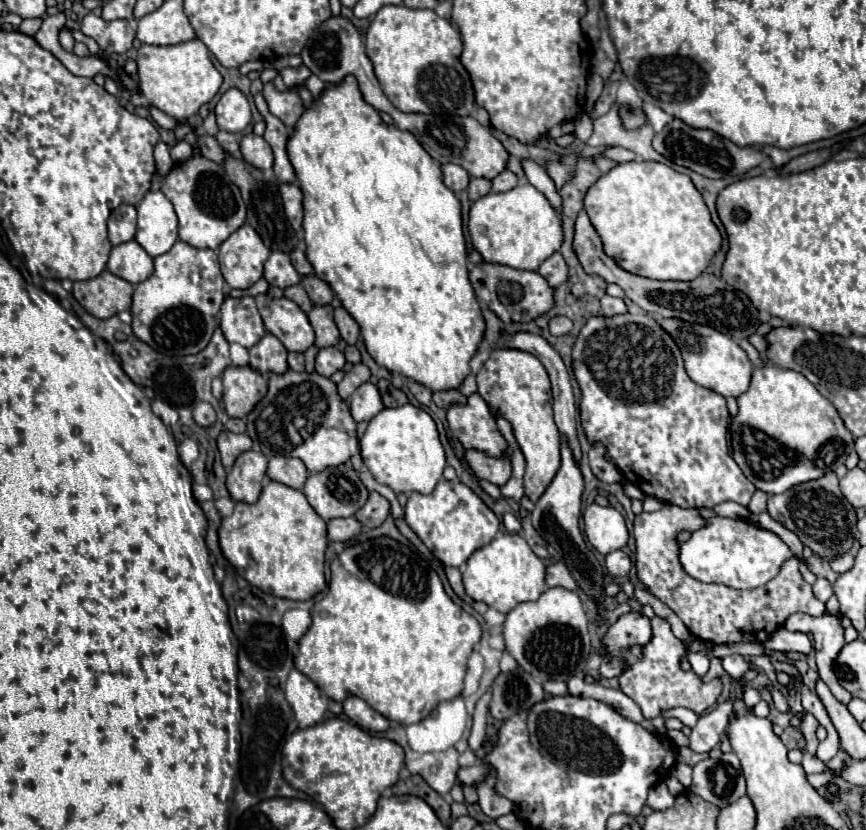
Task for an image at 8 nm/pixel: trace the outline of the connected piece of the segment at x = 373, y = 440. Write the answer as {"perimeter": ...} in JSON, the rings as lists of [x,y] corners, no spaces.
{"perimeter":[[[413,404],[385,408],[369,420],[369,426],[361,438],[361,456],[363,464],[377,482],[387,484],[393,492],[405,492],[407,496],[411,492],[431,494],[447,465],[433,418]]]}

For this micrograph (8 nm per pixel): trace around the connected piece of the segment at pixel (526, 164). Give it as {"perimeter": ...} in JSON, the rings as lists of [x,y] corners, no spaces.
{"perimeter":[[[529,158],[521,160],[521,166],[523,166],[523,172],[525,172],[527,180],[529,180],[537,190],[541,190],[541,192],[547,196],[547,200],[549,200],[557,210],[561,210],[561,196],[559,196],[559,192],[553,188],[553,180],[549,180],[549,176],[545,176],[545,170],[543,170],[537,162],[533,162],[533,160],[529,160]]]}

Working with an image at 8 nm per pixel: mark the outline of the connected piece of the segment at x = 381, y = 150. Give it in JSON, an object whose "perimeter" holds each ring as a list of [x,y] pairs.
{"perimeter":[[[345,80],[341,88],[325,90],[319,100],[305,110],[305,116],[297,122],[295,132],[289,138],[287,144],[289,160],[295,168],[297,180],[301,184],[301,190],[305,194],[303,206],[305,206],[305,242],[307,242],[307,258],[315,268],[315,274],[325,280],[345,310],[353,316],[353,320],[359,324],[361,334],[365,338],[365,348],[371,354],[371,358],[385,366],[391,372],[399,372],[401,376],[407,376],[415,382],[421,382],[431,392],[439,390],[457,390],[467,374],[471,374],[469,360],[473,358],[475,350],[479,348],[485,332],[485,320],[475,296],[475,290],[469,282],[469,270],[467,270],[467,250],[465,250],[465,236],[463,236],[463,224],[461,224],[461,202],[457,196],[443,184],[441,176],[441,164],[435,162],[415,140],[411,132],[401,132],[397,126],[389,126],[379,118],[379,112],[361,100],[361,92],[357,92],[357,80]]]}

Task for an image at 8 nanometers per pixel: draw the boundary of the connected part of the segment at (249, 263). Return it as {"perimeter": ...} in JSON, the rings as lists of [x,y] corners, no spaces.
{"perimeter":[[[243,224],[233,232],[219,248],[219,262],[225,282],[231,288],[247,288],[263,276],[263,264],[269,258],[269,248],[263,244],[261,236]]]}

